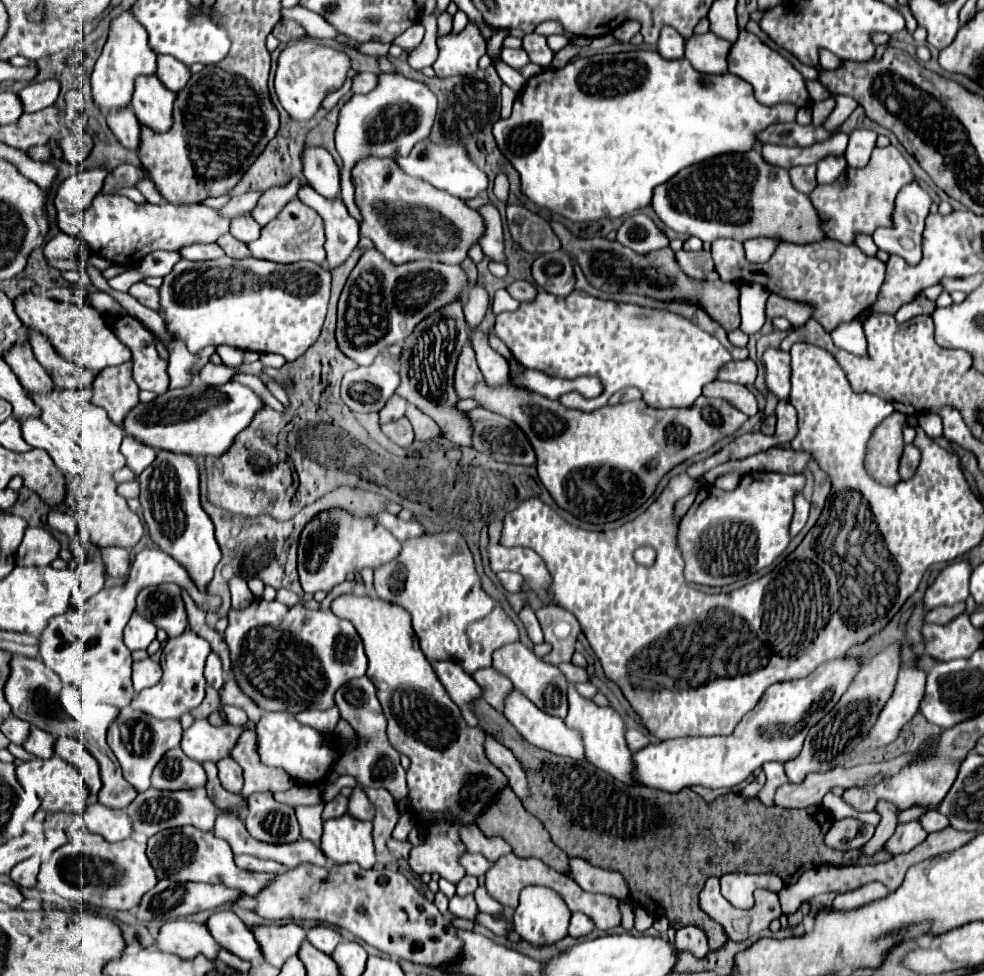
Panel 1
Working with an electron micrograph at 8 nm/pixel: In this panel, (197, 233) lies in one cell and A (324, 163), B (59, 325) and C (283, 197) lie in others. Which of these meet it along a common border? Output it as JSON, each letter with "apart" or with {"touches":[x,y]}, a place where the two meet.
{"A":"apart","B":"apart","C":"apart"}

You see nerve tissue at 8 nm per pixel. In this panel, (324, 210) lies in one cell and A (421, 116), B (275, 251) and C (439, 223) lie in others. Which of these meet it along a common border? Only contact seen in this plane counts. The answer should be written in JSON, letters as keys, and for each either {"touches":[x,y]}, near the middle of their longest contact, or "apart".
{"A":{"touches":[347,209]},"B":{"touches":[322,223]},"C":{"touches":[359,229]}}

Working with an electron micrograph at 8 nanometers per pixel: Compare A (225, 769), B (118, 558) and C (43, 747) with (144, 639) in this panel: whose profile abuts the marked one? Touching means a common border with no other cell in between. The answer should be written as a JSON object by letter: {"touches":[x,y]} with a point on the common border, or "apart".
{"A":"apart","B":"apart","C":"apart"}

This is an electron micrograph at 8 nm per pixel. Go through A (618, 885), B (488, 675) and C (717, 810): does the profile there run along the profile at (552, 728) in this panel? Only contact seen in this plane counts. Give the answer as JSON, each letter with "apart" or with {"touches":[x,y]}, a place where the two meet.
{"A":"apart","B":{"touches":[504,699]},"C":{"touches":[535,745]}}

